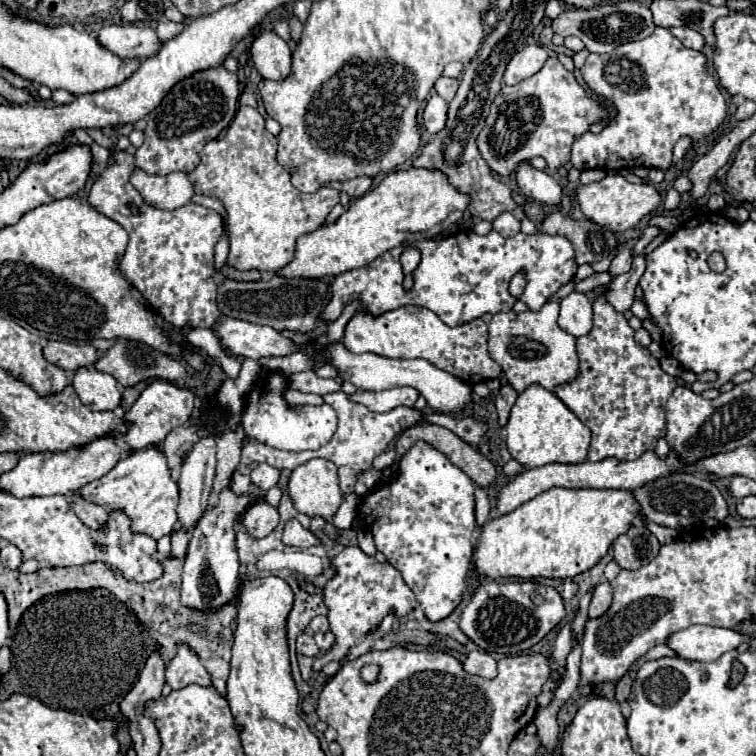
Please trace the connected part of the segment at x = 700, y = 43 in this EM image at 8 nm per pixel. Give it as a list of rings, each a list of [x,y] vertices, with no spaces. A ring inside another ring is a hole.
[[[672,28],[670,30],[676,38],[680,38],[684,42],[684,46],[688,48],[694,48],[694,50],[702,50],[704,48],[704,38],[700,32],[694,32],[692,28]]]

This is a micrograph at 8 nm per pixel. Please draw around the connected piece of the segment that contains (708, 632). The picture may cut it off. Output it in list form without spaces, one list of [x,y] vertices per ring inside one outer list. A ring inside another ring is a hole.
[[[690,626],[670,636],[668,646],[686,660],[712,662],[724,652],[736,650],[742,642],[750,642],[752,636],[740,634],[732,628],[714,628],[714,626]]]

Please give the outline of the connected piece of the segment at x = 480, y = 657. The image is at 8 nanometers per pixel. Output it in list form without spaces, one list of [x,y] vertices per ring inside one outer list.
[[[472,650],[466,660],[464,660],[464,670],[470,674],[480,674],[484,678],[494,678],[496,676],[496,660],[480,650]]]

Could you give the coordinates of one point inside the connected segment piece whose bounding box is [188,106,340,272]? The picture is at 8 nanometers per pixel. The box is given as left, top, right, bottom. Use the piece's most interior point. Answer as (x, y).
(265, 214)

